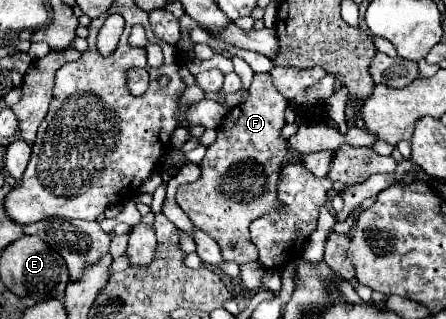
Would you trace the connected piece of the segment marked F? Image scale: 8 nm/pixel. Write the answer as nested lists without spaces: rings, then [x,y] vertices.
[[[255,74],[249,88],[249,100],[231,108],[217,128],[217,140],[207,148],[199,164],[201,178],[177,188],[177,204],[199,230],[215,238],[227,262],[255,262],[257,250],[249,238],[249,224],[265,214],[285,210],[277,198],[279,172],[289,154],[287,138],[281,136],[285,108],[287,100],[275,90],[271,74]]]

